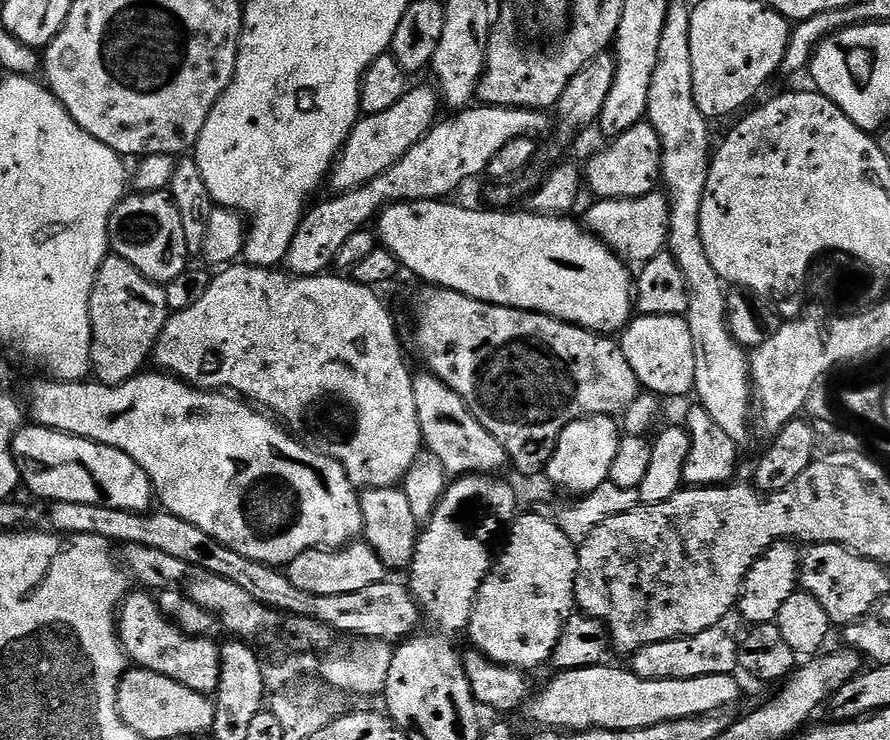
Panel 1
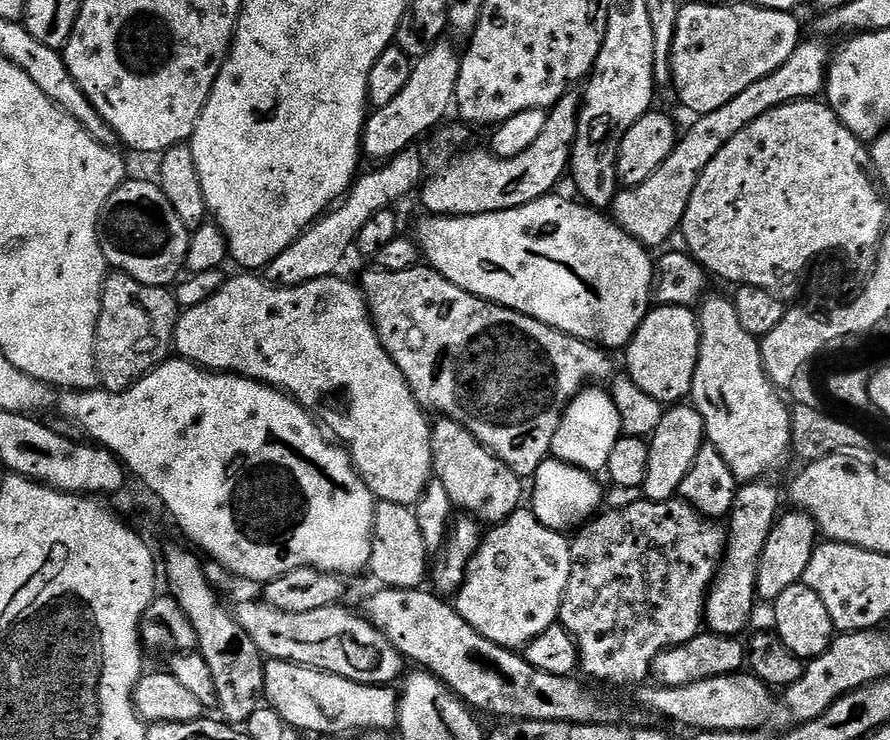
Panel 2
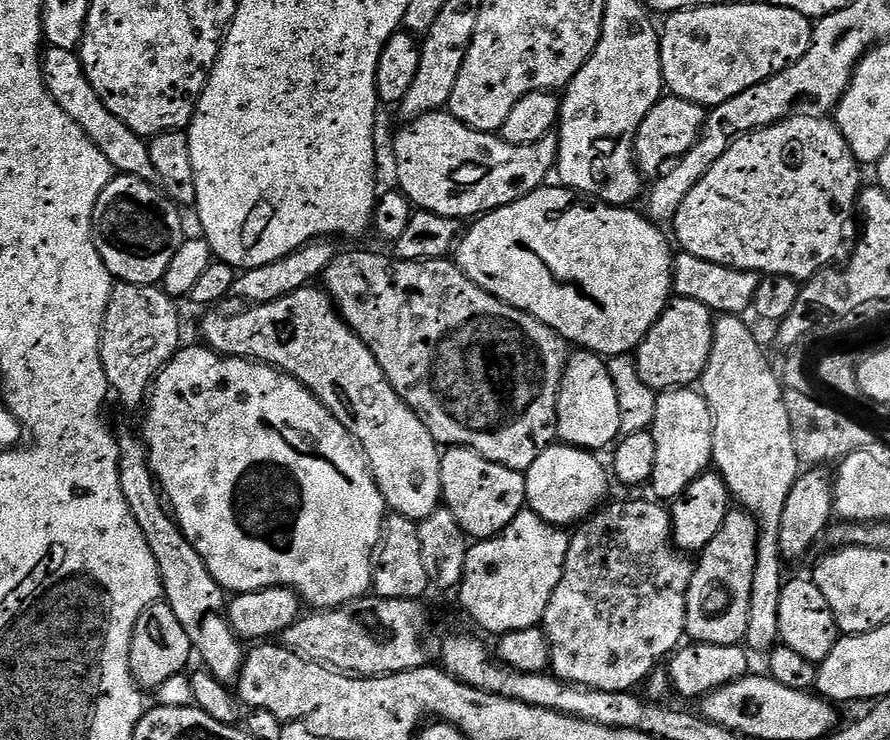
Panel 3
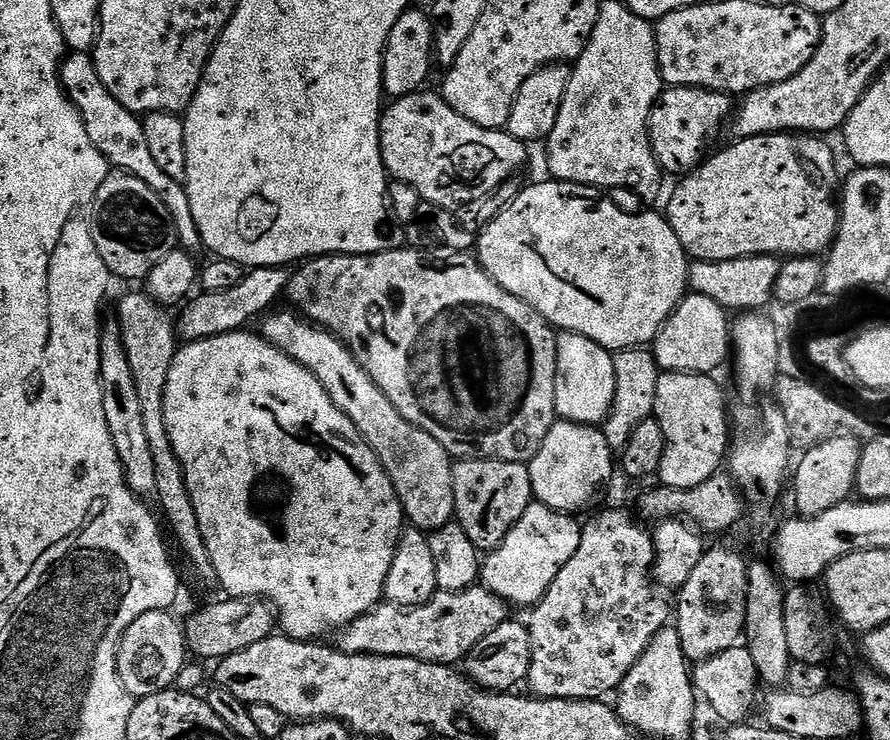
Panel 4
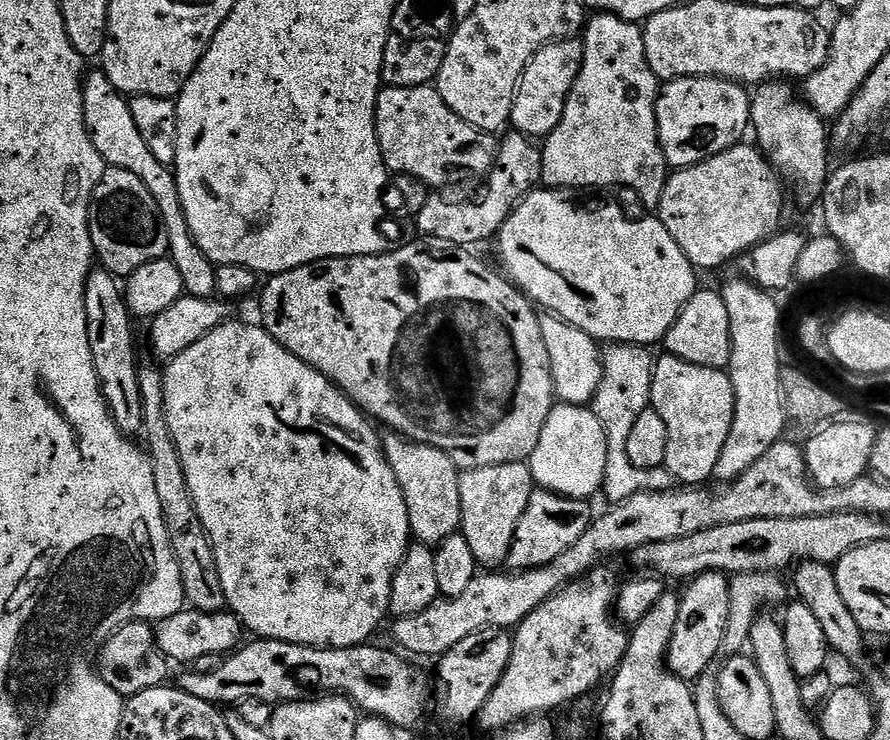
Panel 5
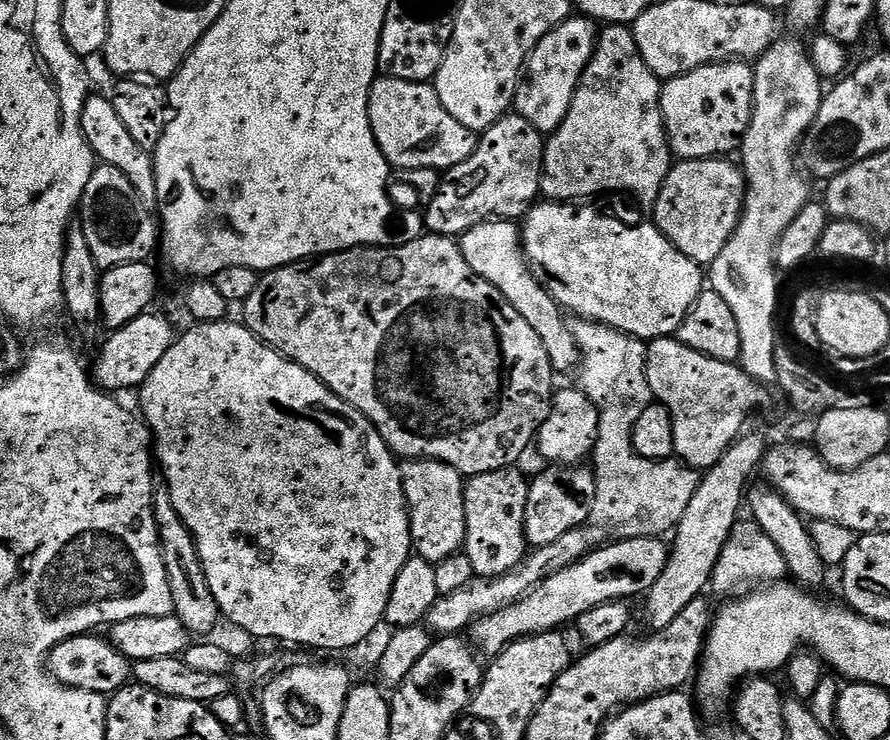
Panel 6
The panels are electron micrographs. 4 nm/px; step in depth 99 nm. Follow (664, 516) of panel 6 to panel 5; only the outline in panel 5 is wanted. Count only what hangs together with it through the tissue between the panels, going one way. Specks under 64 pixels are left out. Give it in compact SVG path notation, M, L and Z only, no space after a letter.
M614 344L605 347L602 352L604 377L590 407L594 415L604 423L606 430L608 453L602 492L609 496L612 504L621 504L639 492L667 492L674 484L672 475L666 470L638 470L638 466L630 466L630 458L626 455L626 442L634 426L634 418L640 417L642 410L650 407L652 402L654 356L648 352L651 351L647 347L638 344Z

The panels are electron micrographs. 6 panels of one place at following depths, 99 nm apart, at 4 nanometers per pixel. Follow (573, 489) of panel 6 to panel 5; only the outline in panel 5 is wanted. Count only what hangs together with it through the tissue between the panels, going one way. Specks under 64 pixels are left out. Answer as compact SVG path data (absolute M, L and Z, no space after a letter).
M536 488L530 494L530 506L526 506L526 514L522 514L522 522L518 522L518 530L514 534L512 549L508 555L507 567L512 570L537 568L546 566L558 558L558 554L570 550L582 534L586 534L589 524L594 519L589 501L568 500L544 488Z

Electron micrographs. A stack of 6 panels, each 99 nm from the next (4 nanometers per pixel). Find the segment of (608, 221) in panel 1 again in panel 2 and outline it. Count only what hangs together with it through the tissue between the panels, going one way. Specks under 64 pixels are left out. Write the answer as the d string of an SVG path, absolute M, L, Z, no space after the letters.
M821 41L801 42L794 54L776 72L766 78L754 82L754 86L746 86L738 98L730 98L726 106L718 106L718 110L697 115L696 120L688 128L688 133L681 135L676 141L674 150L662 162L662 166L646 182L633 188L624 188L617 192L610 205L610 216L619 228L629 232L632 237L649 250L663 249L672 235L680 232L680 224L686 214L686 206L692 197L694 186L698 186L700 175L706 170L709 162L738 134L738 130L746 130L754 118L766 114L783 104L795 100L811 100L819 97L826 88L826 73L830 63L830 52L820 44Z

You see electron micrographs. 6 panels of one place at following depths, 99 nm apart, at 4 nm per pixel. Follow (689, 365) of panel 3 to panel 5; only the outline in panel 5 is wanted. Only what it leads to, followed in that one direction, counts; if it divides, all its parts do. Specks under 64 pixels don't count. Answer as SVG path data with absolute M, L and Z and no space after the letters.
M704 287L696 291L664 335L662 348L667 355L682 358L682 362L694 362L694 366L727 369L732 363L732 335L730 310L726 310L723 295Z

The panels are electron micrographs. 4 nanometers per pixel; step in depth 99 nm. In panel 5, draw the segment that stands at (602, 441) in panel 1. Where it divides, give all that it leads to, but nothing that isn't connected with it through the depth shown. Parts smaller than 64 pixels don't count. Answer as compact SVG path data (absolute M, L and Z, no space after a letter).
M551 314L540 316L542 338L546 342L546 354L550 354L550 370L556 387L556 398L561 404L591 405L604 377L602 348L596 339L578 326L570 326L562 318Z

